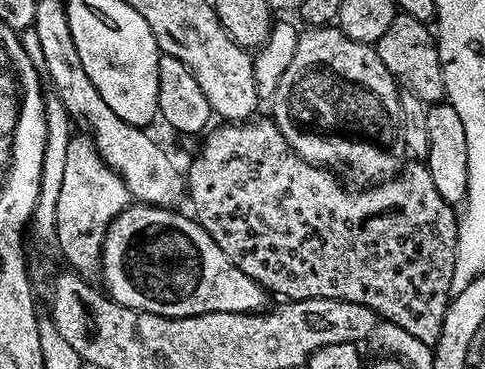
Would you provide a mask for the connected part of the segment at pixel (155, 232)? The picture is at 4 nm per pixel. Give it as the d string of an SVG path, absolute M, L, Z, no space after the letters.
M135 203L111 222L105 233L101 264L106 294L126 307L174 319L201 313L264 310L269 295L263 286L241 273L201 224L181 212Z

